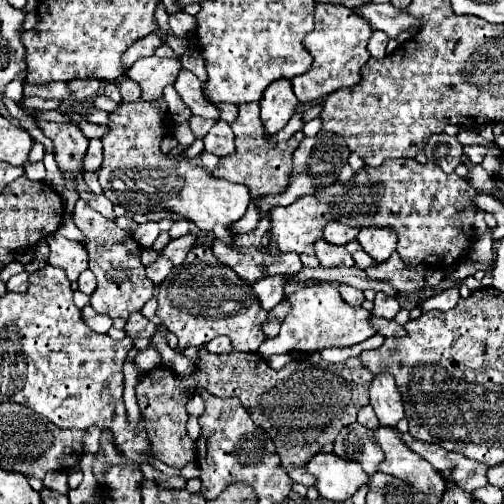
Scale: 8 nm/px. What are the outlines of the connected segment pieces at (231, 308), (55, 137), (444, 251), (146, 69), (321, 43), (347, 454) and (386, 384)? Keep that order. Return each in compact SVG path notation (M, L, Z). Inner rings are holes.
M209 245L191 247L185 263L173 267L173 285L161 285L157 299L157 317L177 335L179 351L209 343L217 335L227 335L235 351L257 352L266 339L262 324L267 313L261 311L249 285L213 257Z
M39 121L39 129L53 141L55 145L55 161L65 177L65 211L73 213L73 207L79 199L75 191L75 175L81 173L81 159L87 151L89 139L81 133L81 129L71 127L67 123L47 123Z
M385 159L381 167L365 165L361 171L355 173L355 177L349 183L337 181L335 187L327 187L317 195L305 195L289 207L273 207L269 211L271 229L269 243L265 249L269 255L289 251L315 255L313 251L315 239L323 235L323 227L329 219L337 219L355 227L393 227L397 231L397 253L407 265L425 263L431 267L451 267L467 253L467 247L471 245L473 239L473 217L475 217L475 205L471 203L473 195L477 195L477 191L457 173L441 175L441 171L423 167L415 159Z
M151 55L136 61L127 71L127 76L139 83L143 101L157 101L159 97L163 97L163 89L169 83L175 83L179 71L181 71L181 61L177 57L161 59L157 55ZM149 89L151 89L151 95L149 95Z
M317 3L315 5L315 29L303 37L305 49L309 49L309 53L313 55L313 65L307 73L291 79L297 99L301 103L313 103L341 87L353 87L355 83L359 83L361 67L371 57L367 51L367 41L371 33L373 33L371 25L365 19L357 17L351 9L343 5Z
M359 423L347 425L335 439L335 455L341 459L357 461L367 475L379 471L379 465L385 461L383 449L377 445L373 431L361 427Z
M381 373L371 381L371 407L375 409L381 425L385 427L395 427L403 417L403 401L401 401L401 393L395 385L393 375L389 373Z

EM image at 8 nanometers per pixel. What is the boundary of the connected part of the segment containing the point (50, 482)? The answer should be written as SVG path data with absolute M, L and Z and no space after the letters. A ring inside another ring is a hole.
M55 471L55 473L45 475L43 483L45 483L47 489L53 489L53 491L57 491L61 495L69 495L69 491L71 491L69 483L67 483L67 473L63 473L63 471Z

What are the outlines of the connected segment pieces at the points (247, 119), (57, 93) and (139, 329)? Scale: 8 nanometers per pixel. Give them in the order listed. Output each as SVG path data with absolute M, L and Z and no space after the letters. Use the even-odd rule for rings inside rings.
M241 103L239 105L239 117L231 123L231 129L235 133L235 155L229 159L221 159L219 167L213 171L217 177L223 177L227 181L237 181L249 187L251 197L269 195L269 193L281 193L285 191L291 175L291 155L297 147L297 139L287 139L283 143L269 143L263 139L263 125L259 119L259 103Z
M23 81L25 97L41 97L41 99L67 99L67 87L65 83L45 83L43 87L33 87L27 81Z
M133 313L133 315L129 315L129 319L125 323L125 333L131 339L139 339L139 337L149 339L155 333L155 323L145 319L141 313Z

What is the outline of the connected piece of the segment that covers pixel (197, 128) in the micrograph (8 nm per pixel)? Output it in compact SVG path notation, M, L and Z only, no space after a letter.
M191 115L191 119L189 119L189 127L197 139L203 139L213 123L215 123L215 119L205 119L205 117L197 117L197 115Z

